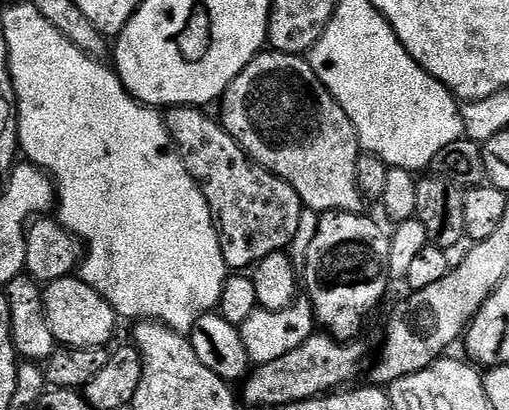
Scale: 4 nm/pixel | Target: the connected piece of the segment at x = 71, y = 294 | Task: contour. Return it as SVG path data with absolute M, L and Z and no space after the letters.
M70 275L48 282L44 286L43 296L49 326L62 346L95 347L110 344L109 340L119 324L117 312L111 307L111 303L107 303L107 299L103 299L103 295L99 295L99 291L92 289L80 276Z

